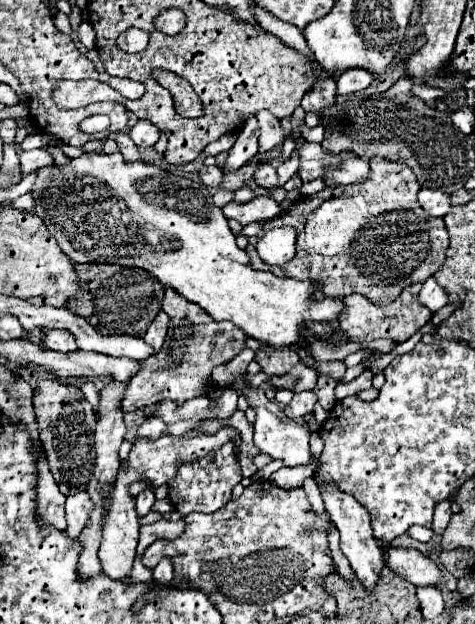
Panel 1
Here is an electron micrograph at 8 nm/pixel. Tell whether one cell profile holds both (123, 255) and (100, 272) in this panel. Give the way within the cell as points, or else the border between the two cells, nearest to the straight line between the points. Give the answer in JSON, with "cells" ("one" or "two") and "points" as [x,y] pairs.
{"cells":"two","points":[[75,264],[109,263],[123,265],[124,267],[137,267],[154,274],[154,277],[167,288]]}

